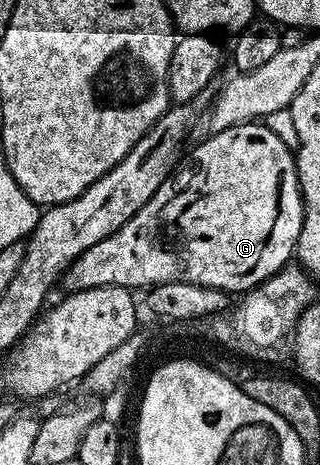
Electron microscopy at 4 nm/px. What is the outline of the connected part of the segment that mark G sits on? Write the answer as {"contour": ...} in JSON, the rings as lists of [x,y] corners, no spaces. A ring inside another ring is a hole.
{"contour":[[[254,121],[237,124],[235,127],[225,128],[207,135],[208,139],[196,149],[188,161],[187,167],[180,166],[178,170],[168,177],[162,185],[149,198],[148,203],[136,213],[131,220],[125,221],[111,236],[105,237],[92,248],[87,248],[71,263],[65,272],[68,292],[84,291],[94,287],[126,287],[136,289],[150,289],[160,283],[194,283],[197,286],[212,287],[215,290],[228,293],[246,293],[261,283],[266,283],[273,275],[280,274],[292,262],[295,246],[301,233],[303,224],[303,194],[299,188],[299,178],[295,172],[295,157],[292,148],[287,147],[277,133],[273,133],[263,121]]]}

